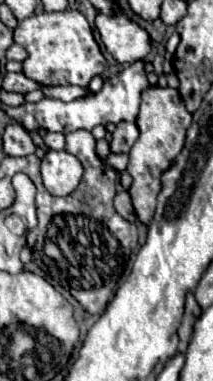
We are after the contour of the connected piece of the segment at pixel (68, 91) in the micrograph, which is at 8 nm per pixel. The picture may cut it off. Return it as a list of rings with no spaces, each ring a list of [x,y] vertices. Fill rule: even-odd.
[[[43,86],[43,92],[47,98],[59,98],[65,102],[93,94],[89,88],[79,88],[79,86]]]

